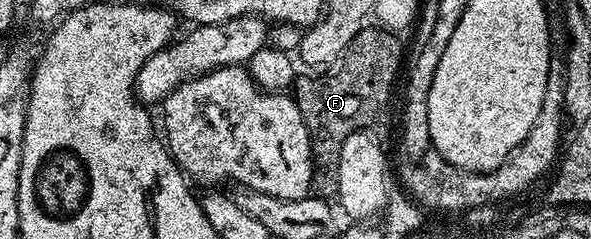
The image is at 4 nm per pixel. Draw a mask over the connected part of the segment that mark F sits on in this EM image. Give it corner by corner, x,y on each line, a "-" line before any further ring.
377,24
366,25
351,40
339,65
324,76
298,77
295,101
303,116
313,149
313,175
309,194
315,198
333,200
339,188
339,164
343,140
357,130
365,130
389,106
397,73
401,70
401,42
396,33

